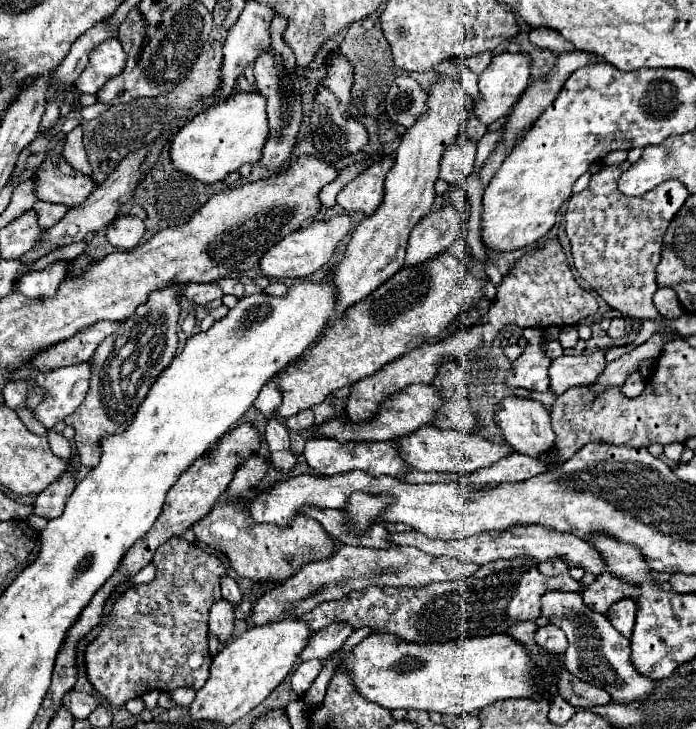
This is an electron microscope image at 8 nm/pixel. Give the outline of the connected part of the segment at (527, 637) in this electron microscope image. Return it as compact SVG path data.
M520 621L518 625L512 625L512 627L508 629L508 633L510 633L514 639L518 639L520 643L524 643L532 653L538 653L538 647L536 647L536 643L534 643L534 633L536 633L536 629L538 629L538 625L536 625L534 621Z

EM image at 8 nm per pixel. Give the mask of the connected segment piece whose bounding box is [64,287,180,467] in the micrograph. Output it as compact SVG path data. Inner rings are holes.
M162 289L162 293L154 293L134 317L128 317L118 329L118 337L108 337L102 341L98 353L90 359L92 379L90 389L82 405L66 417L66 425L74 427L76 449L80 455L80 463L86 467L98 465L100 459L100 439L110 433L120 433L130 425L138 405L144 401L154 377L166 369L166 365L176 355L176 327L178 327L178 289ZM106 401L106 403L104 403Z

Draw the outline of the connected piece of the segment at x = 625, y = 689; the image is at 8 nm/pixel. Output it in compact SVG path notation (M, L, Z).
M556 589L546 591L542 595L540 615L548 619L552 625L560 627L568 637L568 649L564 653L566 669L574 677L608 691L614 703L636 703L640 699L646 699L662 683L662 681L652 681L650 677L644 677L636 671L630 657L630 641L618 629L612 627L606 615L586 607L580 595L564 593Z

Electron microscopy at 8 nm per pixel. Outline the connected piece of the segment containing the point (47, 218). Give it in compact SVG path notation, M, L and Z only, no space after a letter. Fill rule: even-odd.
M38 201L34 205L34 211L38 213L38 221L42 227L52 227L58 221L62 221L62 217L70 211L70 207L66 205L58 205L58 203L46 203L46 201Z

